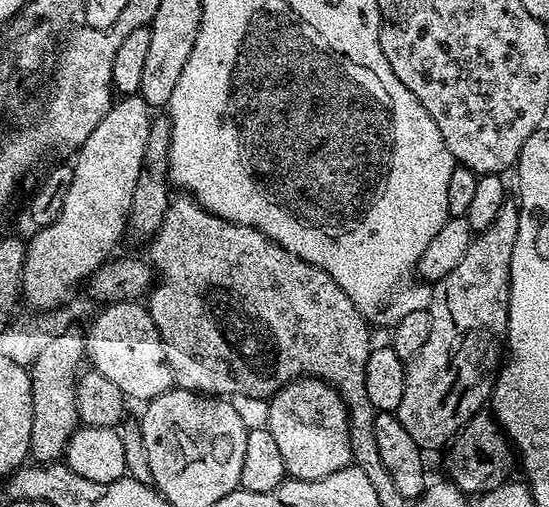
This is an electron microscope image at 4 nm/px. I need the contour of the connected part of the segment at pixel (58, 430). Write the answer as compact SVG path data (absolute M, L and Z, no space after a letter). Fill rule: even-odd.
M70 329L48 338L29 367L33 406L29 454L38 464L58 462L65 454L69 438L77 432L77 381L83 374L81 362L84 364L86 359L84 334L80 330Z

